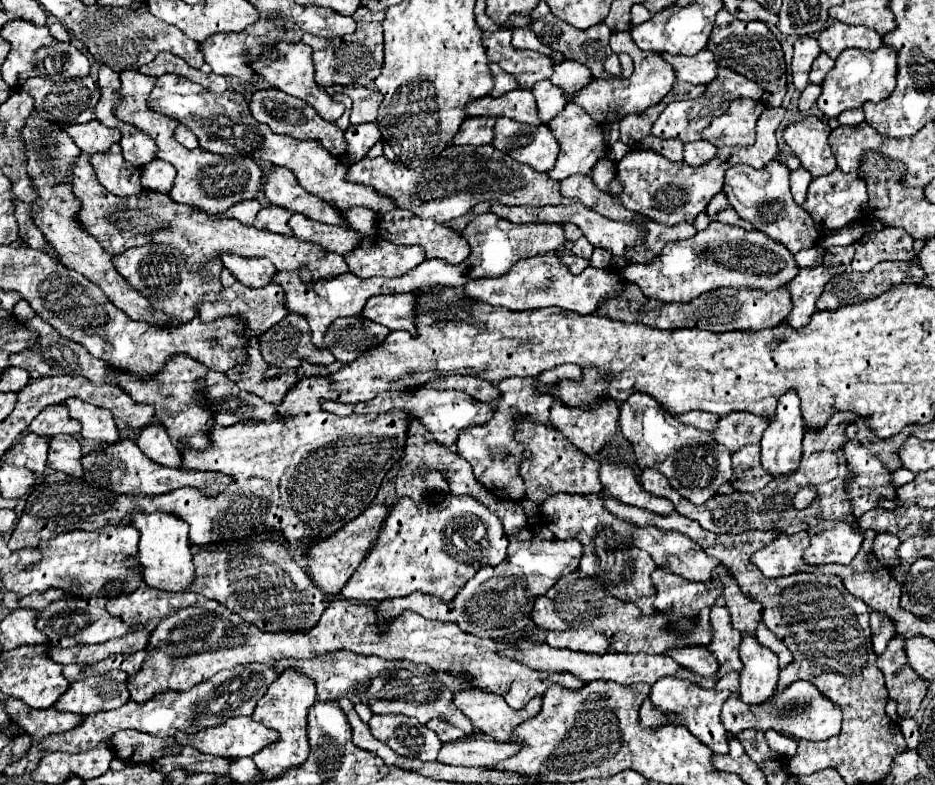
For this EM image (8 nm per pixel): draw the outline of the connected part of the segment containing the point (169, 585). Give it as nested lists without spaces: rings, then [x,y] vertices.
[[[132,513],[134,527],[140,531],[140,543],[138,543],[138,559],[144,567],[144,581],[148,587],[168,591],[168,593],[182,593],[188,591],[188,585],[192,585],[194,577],[194,565],[192,565],[192,553],[188,543],[188,525],[170,513]]]

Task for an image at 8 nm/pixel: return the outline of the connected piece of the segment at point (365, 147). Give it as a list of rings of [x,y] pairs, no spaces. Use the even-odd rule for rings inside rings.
[[[376,123],[352,125],[344,133],[344,139],[348,145],[348,155],[344,155],[340,161],[344,161],[344,165],[352,165],[366,157],[366,153],[380,141],[380,129]]]

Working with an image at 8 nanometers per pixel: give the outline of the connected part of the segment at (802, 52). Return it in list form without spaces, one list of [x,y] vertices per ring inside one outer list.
[[[802,37],[794,43],[794,59],[792,59],[792,79],[798,91],[804,91],[808,85],[808,73],[814,59],[820,55],[820,45],[812,37]]]

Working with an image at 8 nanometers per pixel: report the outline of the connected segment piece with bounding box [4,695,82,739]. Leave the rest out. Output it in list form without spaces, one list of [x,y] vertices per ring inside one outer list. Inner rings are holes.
[[[4,695],[4,707],[8,709],[8,717],[16,721],[30,737],[40,739],[50,733],[62,733],[80,723],[80,715],[74,713],[60,713],[56,709],[32,709],[24,705],[20,699],[12,699]]]

